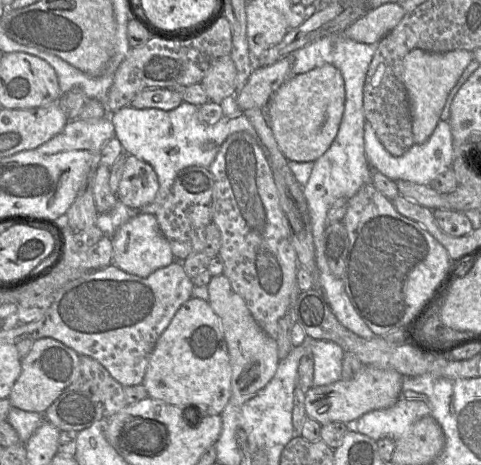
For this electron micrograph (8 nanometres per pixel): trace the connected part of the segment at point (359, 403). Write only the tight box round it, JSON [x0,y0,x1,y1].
[305,365,404,426]

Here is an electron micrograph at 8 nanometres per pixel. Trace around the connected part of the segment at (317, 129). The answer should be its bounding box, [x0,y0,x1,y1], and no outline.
[265,64,345,162]

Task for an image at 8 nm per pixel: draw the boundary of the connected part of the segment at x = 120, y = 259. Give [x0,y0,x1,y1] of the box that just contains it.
[112,214,174,277]

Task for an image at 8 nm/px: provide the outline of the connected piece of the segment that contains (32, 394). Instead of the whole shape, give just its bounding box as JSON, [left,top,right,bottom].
[8,338,81,414]

